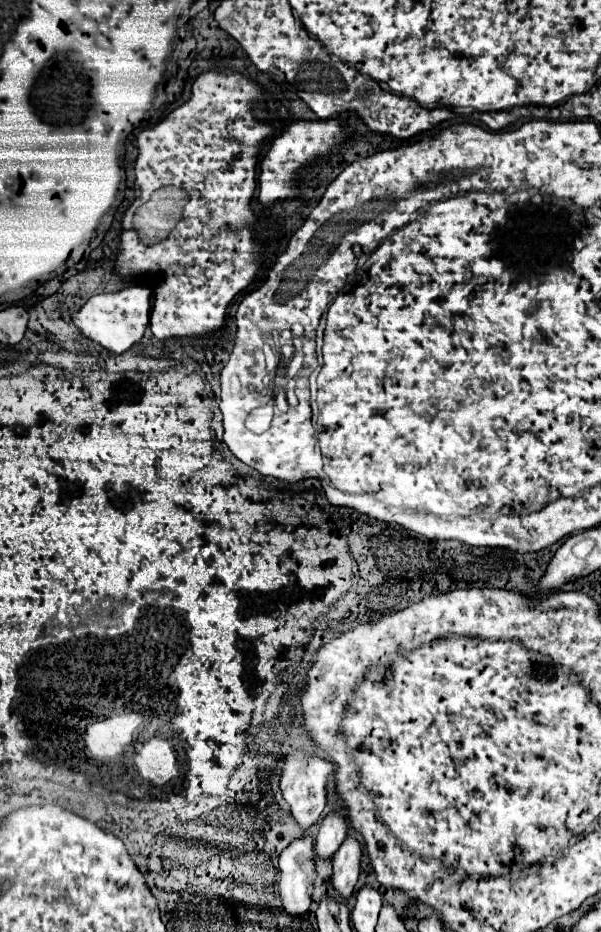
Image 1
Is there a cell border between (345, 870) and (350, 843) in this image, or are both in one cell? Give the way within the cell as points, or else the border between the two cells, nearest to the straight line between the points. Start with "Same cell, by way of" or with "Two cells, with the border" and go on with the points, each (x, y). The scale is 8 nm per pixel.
Same cell, by way of (348, 863)

